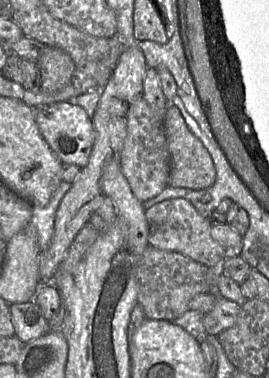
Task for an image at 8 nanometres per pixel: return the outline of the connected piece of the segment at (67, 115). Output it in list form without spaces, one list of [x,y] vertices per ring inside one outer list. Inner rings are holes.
[[[62,101],[35,109],[35,118],[45,141],[62,163],[83,168],[87,165],[95,142],[92,118],[73,101]]]

